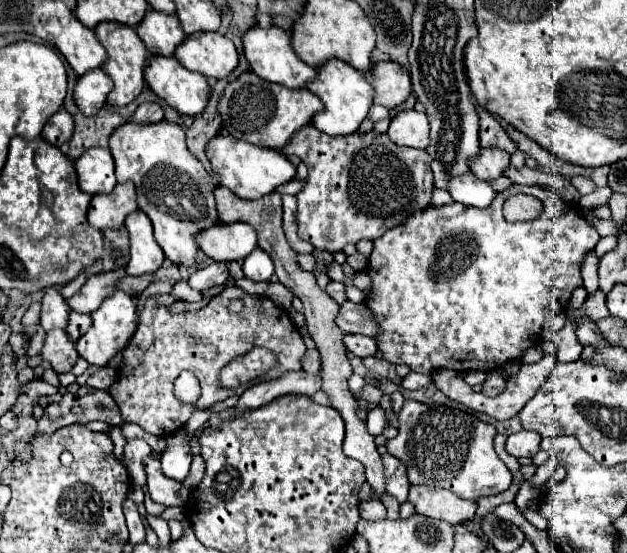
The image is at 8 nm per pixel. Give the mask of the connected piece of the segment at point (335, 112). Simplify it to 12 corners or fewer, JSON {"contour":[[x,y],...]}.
{"contour":[[326,62],[306,88],[324,102],[312,124],[354,134],[374,102],[372,84]]}

